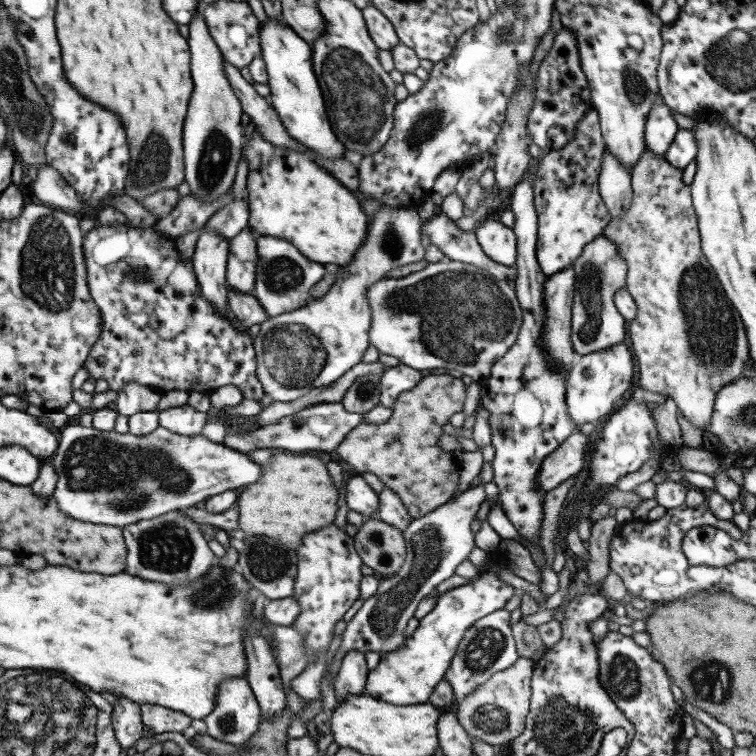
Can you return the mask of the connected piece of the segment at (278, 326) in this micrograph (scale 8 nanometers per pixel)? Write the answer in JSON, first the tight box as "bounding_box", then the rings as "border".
{"bounding_box":[253,208,424,402],"border":[[[417,208],[378,209],[368,217],[369,229],[365,241],[360,245],[360,250],[356,250],[354,260],[342,268],[345,272],[337,276],[337,281],[334,281],[322,298],[312,299],[296,310],[261,322],[260,331],[253,339],[257,377],[263,384],[264,394],[270,396],[274,402],[292,402],[306,396],[310,390],[314,390],[313,388],[330,386],[353,366],[356,366],[369,346],[372,315],[367,288],[388,278],[386,273],[394,268],[424,260],[423,232]]]}

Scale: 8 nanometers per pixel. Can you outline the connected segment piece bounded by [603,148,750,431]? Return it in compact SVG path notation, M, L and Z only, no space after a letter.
M645 148L642 156L640 156L640 162L636 164L636 168L631 172L631 186L632 204L630 204L628 210L621 217L611 219L603 230L603 234L617 244L616 248L618 248L622 260L626 262L626 268L628 268L626 287L637 304L636 318L628 322L626 332L631 353L636 358L636 362L638 362L638 384L644 390L658 393L660 396L666 396L667 398L670 397L688 422L691 422L696 428L705 431L710 424L718 390L742 378L745 368L750 366L749 344L747 342L745 326L735 306L728 300L727 294L724 292L716 273L713 272L712 266L707 262L701 250L701 236L697 223L697 214L690 196L690 185L688 186L688 184L682 182L682 171L672 167L662 156L654 156L648 148Z

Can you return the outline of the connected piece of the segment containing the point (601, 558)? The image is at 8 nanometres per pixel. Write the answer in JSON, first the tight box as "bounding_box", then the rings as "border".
{"bounding_box":[586,515,618,589],"border":[[[606,515],[591,525],[589,548],[587,549],[589,551],[589,563],[586,568],[590,581],[586,584],[586,589],[591,584],[603,582],[609,573],[609,538],[618,525],[615,517],[610,517],[610,515]]]}

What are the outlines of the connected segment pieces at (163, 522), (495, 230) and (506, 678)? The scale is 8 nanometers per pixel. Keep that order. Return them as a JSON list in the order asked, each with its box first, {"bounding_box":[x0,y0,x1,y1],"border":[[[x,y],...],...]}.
[{"bounding_box":[123,509,216,585],"border":[[[185,509],[171,510],[160,516],[130,523],[123,527],[123,537],[127,548],[125,572],[149,581],[163,582],[169,585],[187,585],[209,573],[209,568],[216,556],[208,547],[200,533],[199,524],[191,519]]]},{"bounding_box":[474,219,517,267],"border":[[[485,219],[474,229],[482,251],[497,264],[515,267],[517,238],[513,228],[500,221]]]},{"bounding_box":[457,657,535,748],"border":[[[519,657],[513,666],[495,673],[465,700],[461,700],[457,709],[457,719],[471,739],[477,738],[495,748],[522,736],[530,708],[534,666],[535,662],[532,659]]]}]

